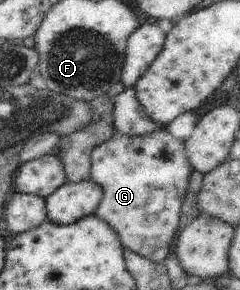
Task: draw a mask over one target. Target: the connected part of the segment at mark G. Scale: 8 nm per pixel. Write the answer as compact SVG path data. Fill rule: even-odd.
M168 128L149 136L130 137L116 132L108 141L95 147L91 155L91 179L103 187L103 196L94 214L118 234L124 248L153 262L164 263L169 257L172 239L176 237L180 207L192 173L194 169L186 157L185 143L174 139Z

